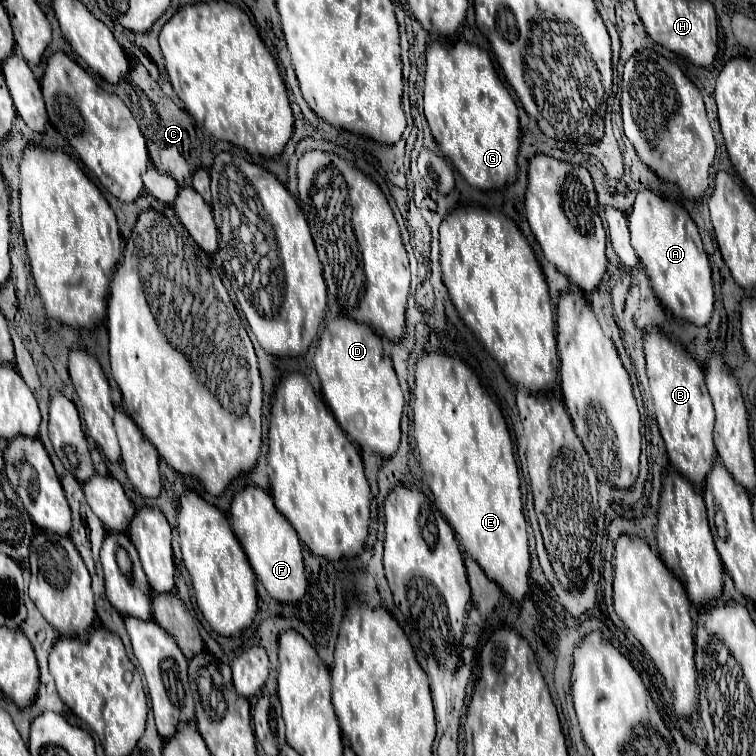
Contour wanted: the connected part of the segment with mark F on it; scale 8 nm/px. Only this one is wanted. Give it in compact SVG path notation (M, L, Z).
M247 485L239 493L235 493L231 501L231 525L247 553L247 559L265 585L269 595L281 603L295 603L305 595L307 581L305 581L305 565L303 565L303 547L291 523L277 511L271 495L257 487Z

